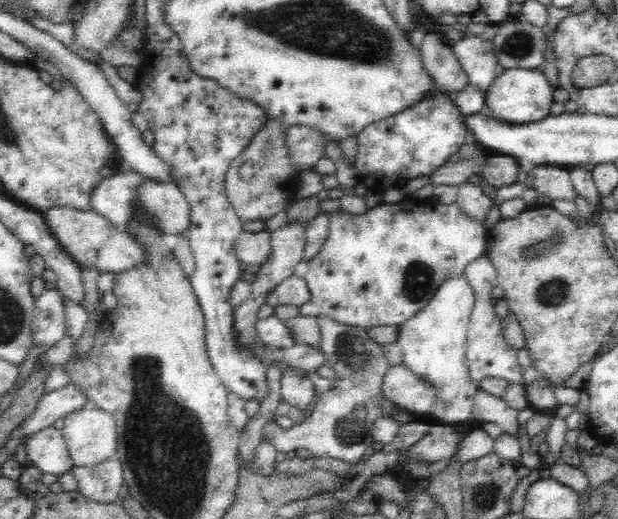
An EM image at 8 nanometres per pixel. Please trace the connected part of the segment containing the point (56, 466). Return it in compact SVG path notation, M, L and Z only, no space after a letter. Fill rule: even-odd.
M59 425L45 427L22 446L25 464L37 466L43 474L62 476L73 467L62 429Z

